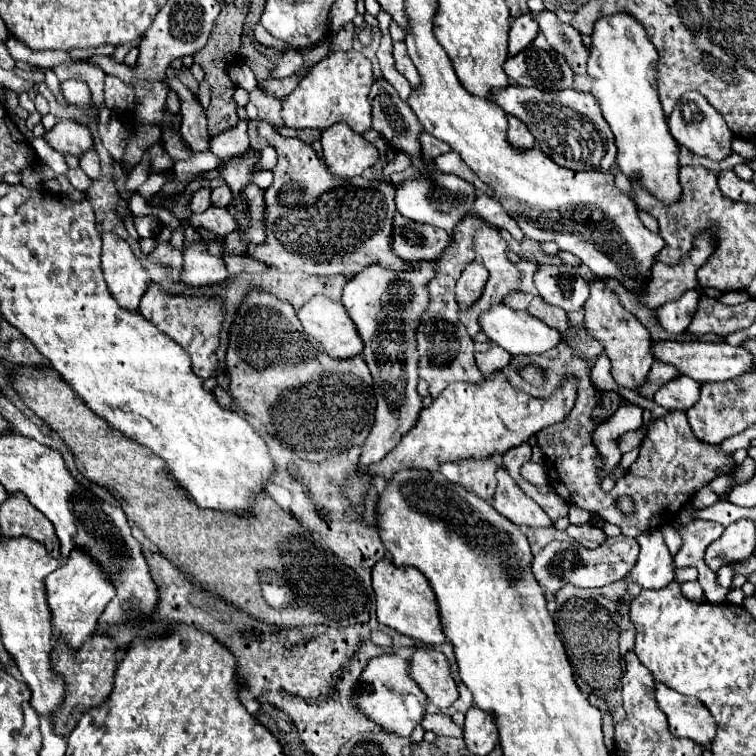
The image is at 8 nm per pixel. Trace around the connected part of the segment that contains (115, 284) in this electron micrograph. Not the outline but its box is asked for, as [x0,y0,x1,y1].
[101,231,149,311]

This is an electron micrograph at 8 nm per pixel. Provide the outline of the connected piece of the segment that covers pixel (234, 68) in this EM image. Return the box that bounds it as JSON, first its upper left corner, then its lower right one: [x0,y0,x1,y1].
[227,63,255,91]

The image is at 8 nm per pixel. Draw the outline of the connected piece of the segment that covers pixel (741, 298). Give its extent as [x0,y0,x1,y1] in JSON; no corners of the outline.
[717,293,751,305]

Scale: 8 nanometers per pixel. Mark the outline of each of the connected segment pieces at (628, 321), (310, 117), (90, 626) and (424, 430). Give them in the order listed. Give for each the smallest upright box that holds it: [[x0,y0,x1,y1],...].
[[585,281,653,389],[281,53,371,133],[45,547,117,647],[367,371,575,481]]

